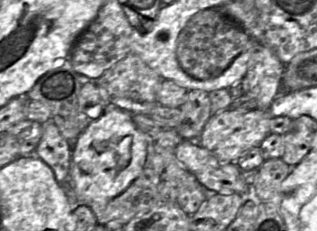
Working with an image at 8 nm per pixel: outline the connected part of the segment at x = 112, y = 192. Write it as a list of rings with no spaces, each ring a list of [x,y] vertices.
[[[109,104],[72,146],[68,183],[73,197],[80,203],[90,203],[121,194],[147,166],[147,146],[148,137],[135,125],[132,114]]]

